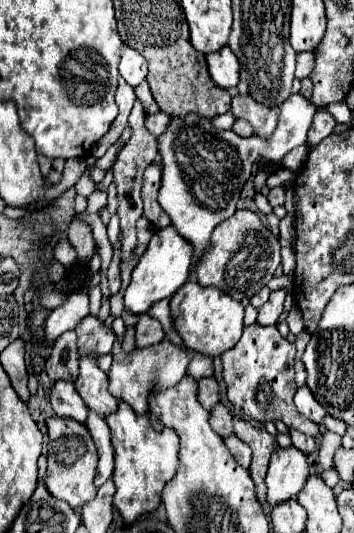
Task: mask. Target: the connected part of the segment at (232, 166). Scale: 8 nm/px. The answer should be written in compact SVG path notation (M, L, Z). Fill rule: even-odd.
M291 95L283 101L279 125L267 139L259 135L241 137L235 135L235 131L217 129L209 119L195 113L171 117L167 131L157 137L161 155L161 187L157 199L163 211L171 217L177 233L193 245L193 265L197 265L209 249L213 229L237 211L237 201L251 175L253 163L259 159L281 161L293 147L307 145L307 131L315 111L317 107L313 107L303 95Z

